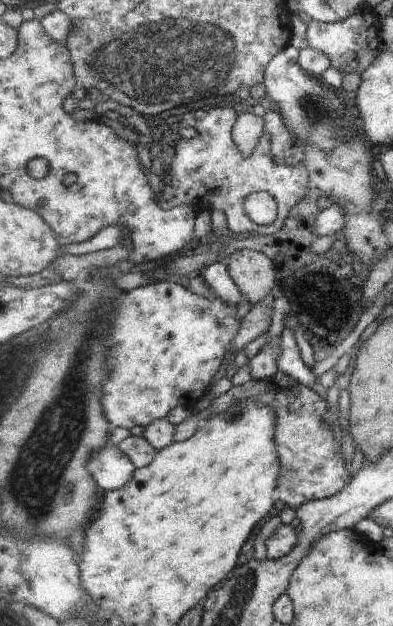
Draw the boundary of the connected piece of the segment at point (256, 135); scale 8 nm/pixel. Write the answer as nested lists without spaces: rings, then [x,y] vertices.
[[[253,111],[241,114],[234,128],[234,137],[244,155],[251,156],[256,153],[260,140],[264,137],[265,127],[265,117],[255,115]]]

